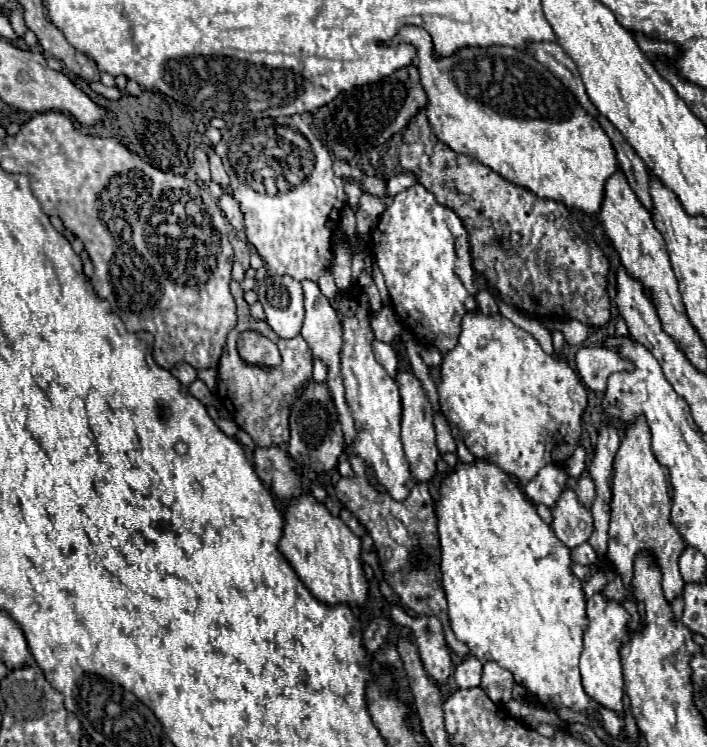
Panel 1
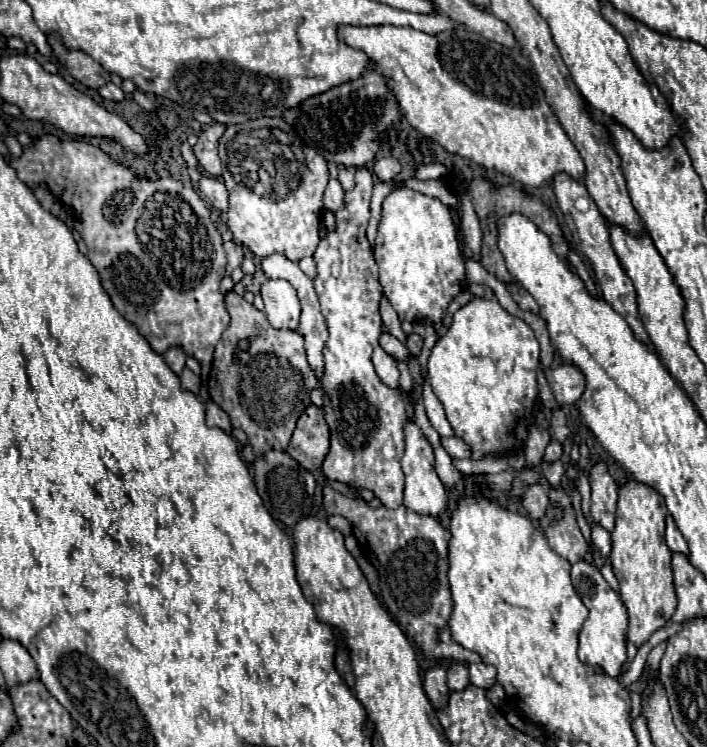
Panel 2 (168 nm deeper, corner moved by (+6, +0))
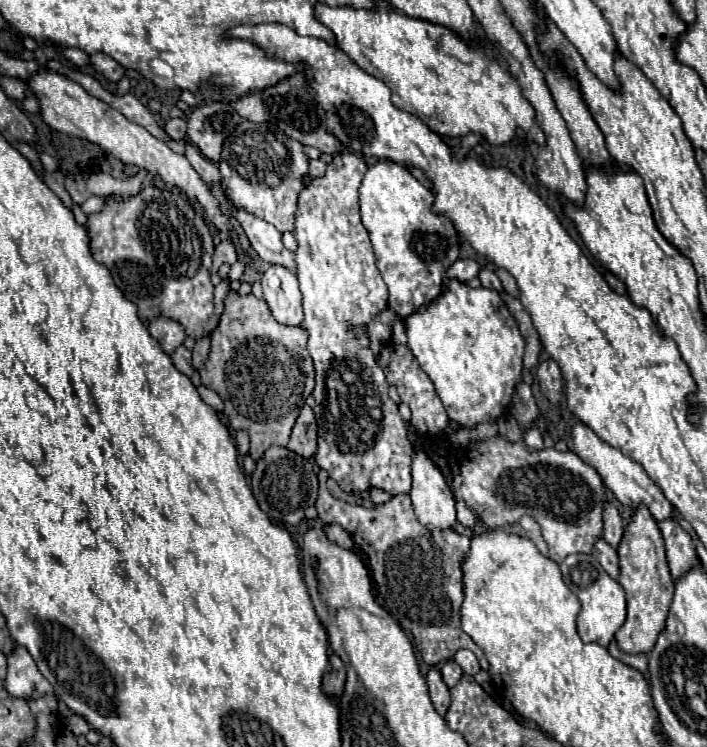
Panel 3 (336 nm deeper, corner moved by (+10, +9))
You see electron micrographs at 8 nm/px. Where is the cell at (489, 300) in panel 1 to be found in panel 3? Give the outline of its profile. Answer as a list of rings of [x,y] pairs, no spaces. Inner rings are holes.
[[[482,269],[478,277],[480,277],[480,281],[482,281],[482,285],[484,285],[486,289],[494,289],[494,291],[498,291],[498,293],[502,293],[502,291],[504,291],[504,287],[502,287],[502,283],[500,283],[500,279],[496,277],[496,273],[494,273],[494,271]]]

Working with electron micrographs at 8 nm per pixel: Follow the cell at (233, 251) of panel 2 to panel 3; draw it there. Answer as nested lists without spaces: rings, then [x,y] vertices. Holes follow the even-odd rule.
[[[224,239],[224,241],[220,241],[220,245],[216,247],[216,251],[214,251],[214,265],[212,265],[212,273],[216,273],[218,271],[218,267],[222,265],[222,263],[234,263],[236,259],[238,259],[238,253],[236,253],[236,247],[234,247],[234,243],[230,241],[230,239]]]

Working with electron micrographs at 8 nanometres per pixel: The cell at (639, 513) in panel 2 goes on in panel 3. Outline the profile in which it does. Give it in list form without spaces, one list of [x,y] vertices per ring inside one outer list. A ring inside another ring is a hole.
[[[646,507],[634,509],[634,515],[624,531],[624,539],[618,547],[618,557],[620,557],[618,583],[626,591],[628,617],[624,625],[616,631],[616,641],[624,653],[648,655],[658,635],[666,627],[666,617],[668,617],[668,609],[672,603],[672,595],[674,595],[674,579],[668,571],[668,561],[666,561],[660,529]]]

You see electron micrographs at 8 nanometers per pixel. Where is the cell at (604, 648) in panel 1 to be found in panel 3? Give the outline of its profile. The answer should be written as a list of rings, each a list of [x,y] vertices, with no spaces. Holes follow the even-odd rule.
[[[568,555],[560,563],[560,573],[566,583],[566,587],[576,593],[576,597],[582,603],[582,609],[578,613],[578,635],[584,643],[600,643],[608,647],[614,633],[620,629],[620,625],[626,619],[626,597],[618,581],[614,581],[602,565],[596,561],[594,555]]]

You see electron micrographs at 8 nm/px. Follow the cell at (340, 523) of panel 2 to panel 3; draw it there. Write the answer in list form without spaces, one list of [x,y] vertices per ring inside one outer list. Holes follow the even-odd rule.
[[[328,525],[328,527],[326,527],[326,535],[328,535],[328,539],[330,539],[332,543],[336,543],[336,545],[342,547],[342,549],[352,549],[352,547],[354,547],[352,537],[350,537],[342,527],[338,527],[338,525]]]

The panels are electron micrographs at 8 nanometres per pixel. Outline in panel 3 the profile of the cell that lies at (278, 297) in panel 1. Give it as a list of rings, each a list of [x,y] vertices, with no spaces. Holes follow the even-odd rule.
[[[272,265],[262,275],[264,301],[268,303],[274,319],[282,325],[300,325],[302,323],[302,293],[298,289],[296,275],[282,267]]]

